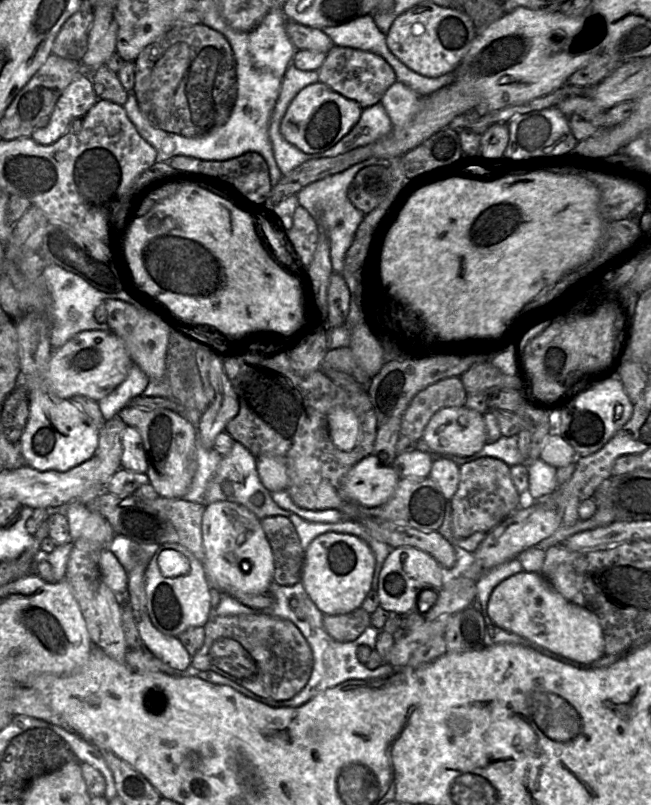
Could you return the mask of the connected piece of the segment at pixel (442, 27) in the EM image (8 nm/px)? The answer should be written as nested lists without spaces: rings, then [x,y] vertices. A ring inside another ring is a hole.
[[[422,1],[400,14],[385,35],[389,50],[417,74],[437,78],[451,73],[471,48],[476,29],[471,18],[459,7],[442,7]]]

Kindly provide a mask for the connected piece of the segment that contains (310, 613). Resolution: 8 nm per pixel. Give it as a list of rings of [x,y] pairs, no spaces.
[[[275,589],[275,594],[273,595],[275,598],[274,604],[266,611],[261,611],[261,613],[291,621],[300,630],[311,647],[314,658],[312,673],[307,685],[295,697],[289,700],[267,699],[256,695],[236,682],[230,680],[229,678],[223,677],[216,672],[193,670],[193,673],[207,682],[231,687],[243,695],[267,706],[273,708],[282,708],[301,706],[321,692],[324,692],[325,690],[337,686],[350,679],[378,678],[391,675],[394,672],[396,668],[392,667],[389,663],[383,663],[377,669],[370,670],[365,664],[359,662],[357,658],[357,649],[360,645],[367,645],[372,650],[376,650],[376,641],[380,632],[378,629],[370,626],[366,628],[365,631],[356,640],[351,642],[338,642],[334,640],[324,629],[324,614],[318,609],[308,593],[302,592],[301,595],[301,598],[291,597],[290,601],[287,601],[286,595],[283,593],[276,593]]]

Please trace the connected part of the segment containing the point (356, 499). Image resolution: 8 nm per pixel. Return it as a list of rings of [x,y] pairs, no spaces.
[[[375,455],[358,462],[344,476],[340,496],[346,502],[376,508],[385,504],[394,494],[400,480],[392,466],[383,466]]]

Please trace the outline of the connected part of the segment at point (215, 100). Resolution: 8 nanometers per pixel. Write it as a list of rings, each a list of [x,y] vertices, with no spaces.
[[[203,24],[173,26],[158,40],[146,46],[133,62],[135,65],[134,87],[132,91],[128,92],[134,93],[139,108],[154,127],[184,137],[197,138],[214,133],[218,128],[224,126],[232,115],[238,92],[236,58],[226,38],[208,26]]]

